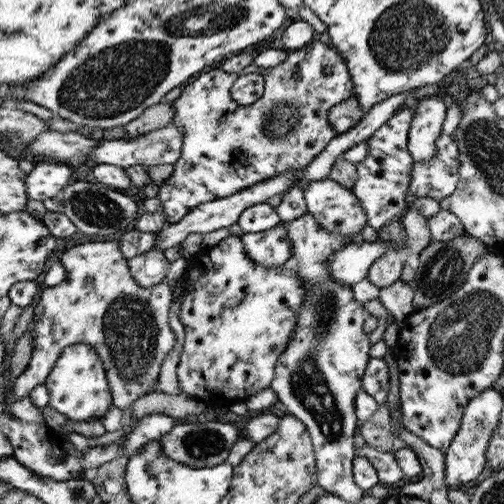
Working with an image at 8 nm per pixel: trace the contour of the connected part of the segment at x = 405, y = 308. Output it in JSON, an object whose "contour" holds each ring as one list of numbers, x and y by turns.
{"contour":[[401,280,379,289,378,299,385,307,385,310,393,319,400,322,402,318,411,314,413,307,413,290,410,284]]}

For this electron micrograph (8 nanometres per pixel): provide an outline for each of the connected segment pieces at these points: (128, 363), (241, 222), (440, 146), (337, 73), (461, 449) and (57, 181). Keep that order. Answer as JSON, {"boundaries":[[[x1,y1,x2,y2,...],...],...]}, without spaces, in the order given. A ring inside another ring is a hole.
{"boundaries":[[[115,237,73,245,62,252,60,263,65,267,65,279,54,287,43,288,33,308,33,349,25,369,8,383,10,403,27,396,37,384,44,384,61,348,71,343,81,343,93,347,97,357,103,361,112,406,119,410,129,408,136,398,150,392,150,386,153,388,162,360,175,343,175,335,169,326,169,307,173,294,171,287,183,274,185,259,181,257,173,260,163,279,147,288,133,281]],[[265,203,249,205,243,209,234,224,234,230,240,234,269,230,281,220,274,208]],[[440,134,429,160,413,162,409,172,407,194,414,197,445,198,458,184,458,149,452,136]],[[325,38,311,41,301,49,288,50,285,59,274,68,243,68,240,72,228,74,212,66,197,74,185,85,179,96,170,102,174,109,170,124,177,126,182,143,179,158,172,164,171,174,158,186,156,194,157,199,163,202,167,219,175,223,201,203,234,195,235,192,285,172,285,169,299,172,305,168,337,135,327,121,327,108,343,102,347,97,353,97,353,85,347,67,339,52,330,47],[325,67,330,68,328,75,322,74],[250,70,263,77,263,93,249,105,238,105,231,98,229,88,239,76,247,75]],[[492,387,483,390,469,400,461,415,455,435,444,453,444,484,446,487,469,487,485,469,485,448,489,444,489,436,497,430,499,414,502,409,502,394]],[[35,160,33,169,24,180,27,198,41,202,53,198,67,185,73,168,74,162,70,161]]]}

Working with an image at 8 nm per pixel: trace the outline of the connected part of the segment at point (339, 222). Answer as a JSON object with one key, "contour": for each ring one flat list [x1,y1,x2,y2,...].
{"contour":[[328,177,324,179,311,180,311,183,305,185,303,189,303,198,306,204,306,210,315,217,315,220,325,231,337,233,337,235,353,235,358,239,359,231,363,225,367,225,365,212,359,204,359,200,350,189,333,182]]}

